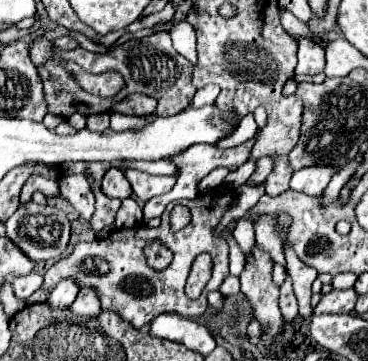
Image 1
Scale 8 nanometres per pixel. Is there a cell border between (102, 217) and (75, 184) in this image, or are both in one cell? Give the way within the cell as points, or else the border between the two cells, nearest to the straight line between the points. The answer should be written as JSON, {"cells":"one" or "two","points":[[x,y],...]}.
{"cells":"two","points":[[88,175],[96,197],[96,209],[94,209],[90,222]]}

